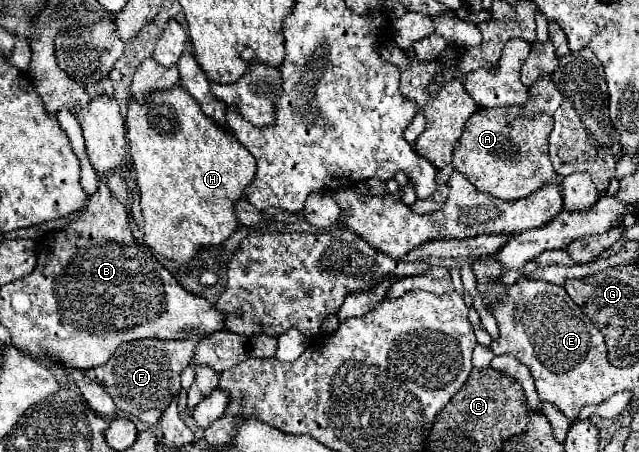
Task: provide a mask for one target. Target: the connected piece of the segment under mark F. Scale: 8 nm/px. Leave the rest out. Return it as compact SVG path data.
M148 338L130 341L120 345L108 363L90 369L86 375L106 389L118 411L130 413L148 425L158 425L160 415L181 390L180 373L188 365L188 359L192 359L192 347L196 343L200 343L200 339L178 341Z

